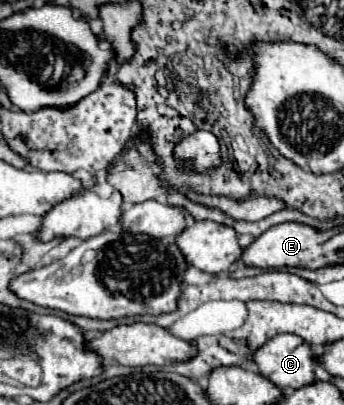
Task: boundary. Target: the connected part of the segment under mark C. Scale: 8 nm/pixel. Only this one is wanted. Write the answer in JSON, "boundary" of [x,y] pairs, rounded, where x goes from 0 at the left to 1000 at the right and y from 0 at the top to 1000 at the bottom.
{"boundary":[[[826,822],[785,837],[744,862],[738,896],[756,921],[814,960],[872,960],[919,941],[913,906],[924,901],[924,886],[901,847],[866,827]]]}

